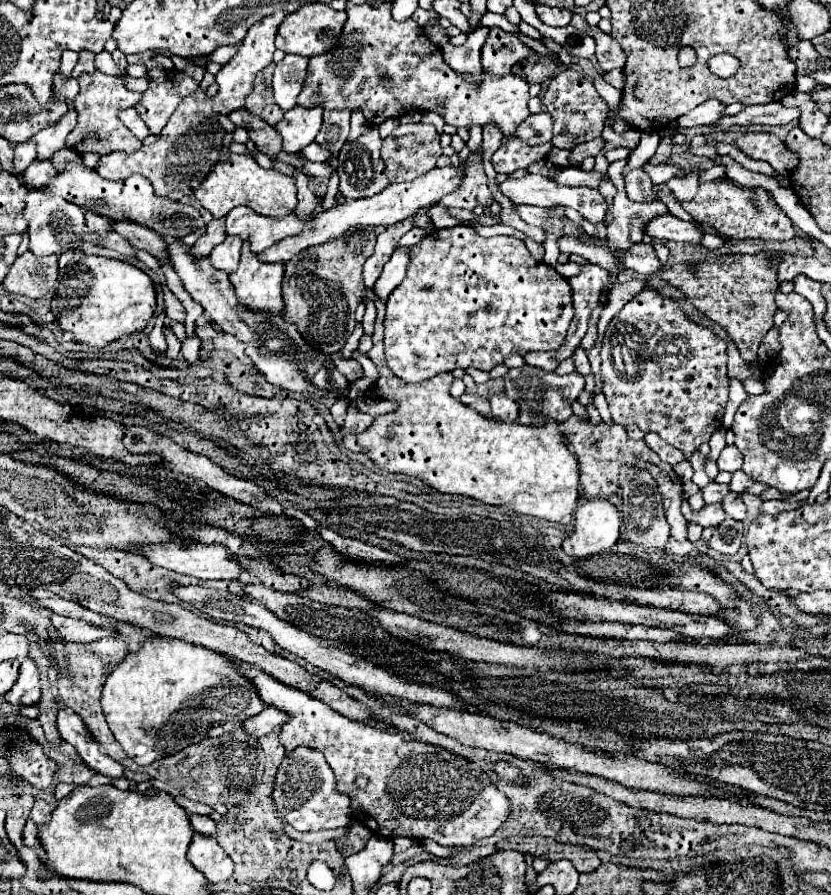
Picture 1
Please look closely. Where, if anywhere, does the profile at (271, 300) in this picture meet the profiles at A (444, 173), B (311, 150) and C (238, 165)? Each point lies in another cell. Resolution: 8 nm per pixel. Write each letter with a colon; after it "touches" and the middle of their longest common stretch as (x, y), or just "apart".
A: touches (268, 261)
B: apart
C: apart

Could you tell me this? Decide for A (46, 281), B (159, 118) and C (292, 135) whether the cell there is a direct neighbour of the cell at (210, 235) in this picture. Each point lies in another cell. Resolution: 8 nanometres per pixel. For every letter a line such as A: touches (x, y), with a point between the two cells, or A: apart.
A: apart
B: apart
C: apart

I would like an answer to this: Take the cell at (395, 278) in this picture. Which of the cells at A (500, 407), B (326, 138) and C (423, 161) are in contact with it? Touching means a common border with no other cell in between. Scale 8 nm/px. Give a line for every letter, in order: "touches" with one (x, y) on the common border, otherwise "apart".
A: apart
B: apart
C: apart

